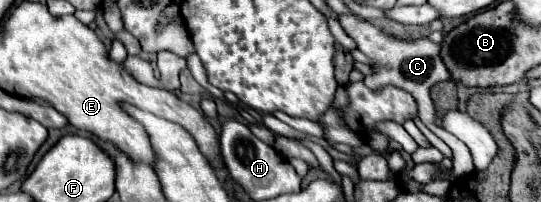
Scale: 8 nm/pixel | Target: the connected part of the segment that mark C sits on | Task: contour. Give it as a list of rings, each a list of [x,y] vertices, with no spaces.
[[[340,16],[340,24],[344,26],[344,30],[358,42],[358,50],[364,52],[368,58],[374,60],[374,66],[372,66],[373,74],[366,75],[364,83],[372,90],[376,91],[384,86],[398,86],[406,92],[410,92],[416,102],[418,102],[418,116],[420,120],[428,128],[440,136],[450,148],[452,148],[452,154],[454,154],[454,174],[456,176],[462,176],[462,174],[468,174],[474,170],[472,166],[472,156],[466,148],[464,142],[460,142],[458,138],[454,138],[450,132],[446,132],[444,128],[438,128],[434,126],[434,120],[436,120],[436,108],[434,108],[434,102],[430,98],[430,88],[436,84],[436,82],[444,82],[444,80],[452,80],[450,78],[450,72],[446,70],[444,62],[442,62],[442,56],[440,56],[440,50],[442,50],[442,44],[438,42],[432,42],[432,40],[398,40],[394,36],[388,36],[386,32],[382,32],[380,28],[376,28],[372,22],[366,22],[366,20],[360,20],[356,16]]]

